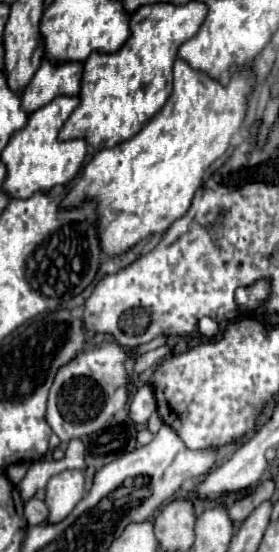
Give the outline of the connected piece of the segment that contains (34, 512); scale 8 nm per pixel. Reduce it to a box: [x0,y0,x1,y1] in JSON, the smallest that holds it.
[24,498,48,526]

